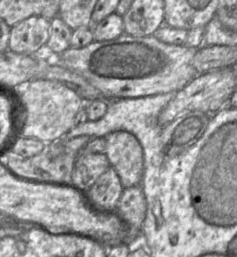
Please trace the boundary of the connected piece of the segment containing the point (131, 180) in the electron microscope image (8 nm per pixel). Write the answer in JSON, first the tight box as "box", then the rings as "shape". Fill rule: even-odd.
{"box":[105,131,143,188],"shape":[[[115,131],[105,136],[107,156],[117,172],[123,188],[141,185],[143,176],[143,151],[134,135]]]}

